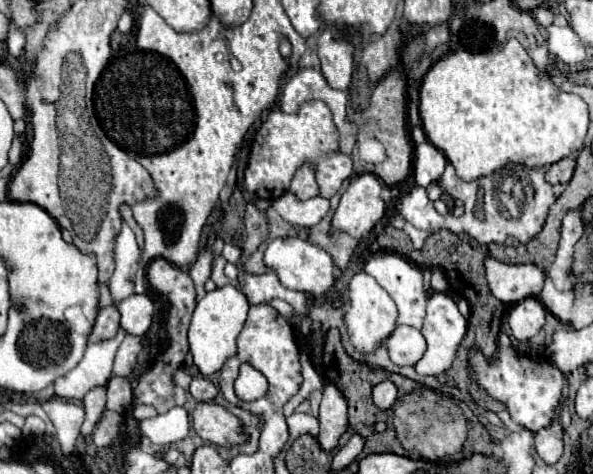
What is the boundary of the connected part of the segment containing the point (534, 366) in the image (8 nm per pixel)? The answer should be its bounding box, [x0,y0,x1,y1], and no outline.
[469,333,567,433]

